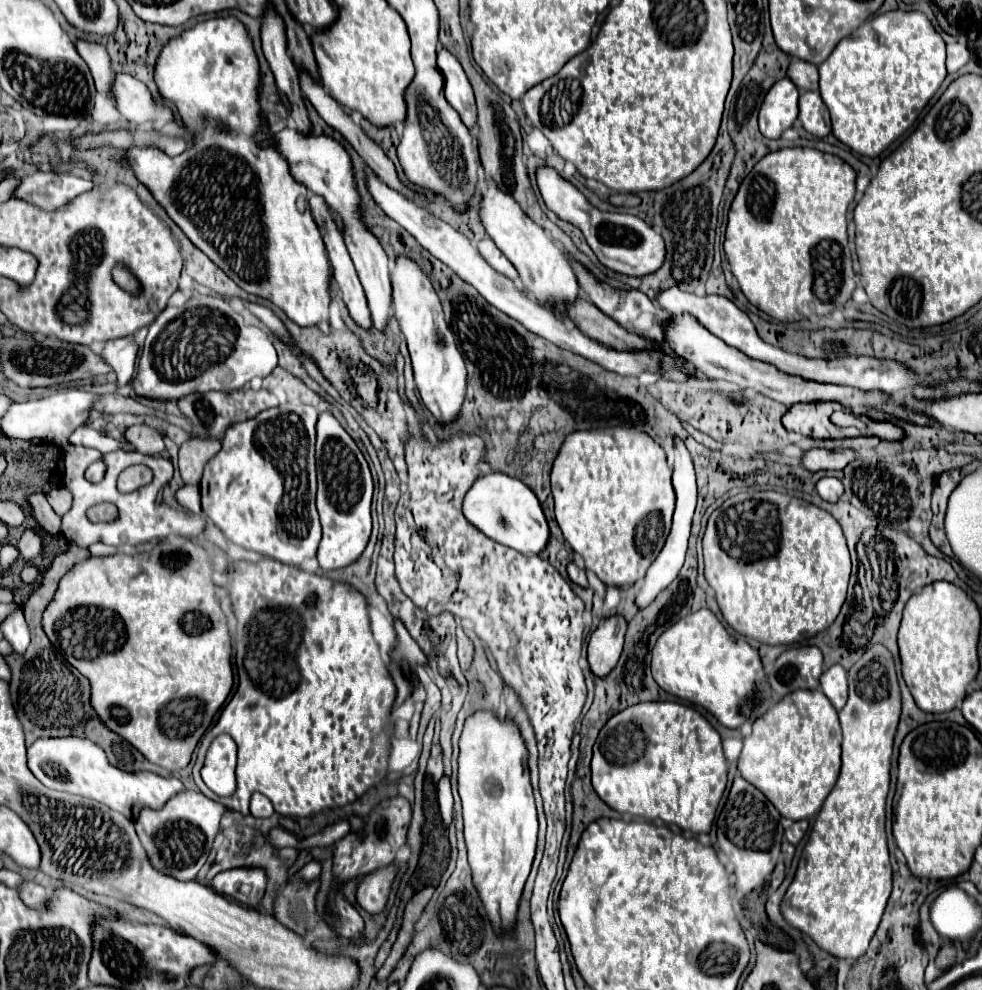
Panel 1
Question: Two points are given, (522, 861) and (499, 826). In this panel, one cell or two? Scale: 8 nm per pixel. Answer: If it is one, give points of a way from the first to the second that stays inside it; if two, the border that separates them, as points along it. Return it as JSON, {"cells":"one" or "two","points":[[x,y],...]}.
{"cells":"one","points":[[509,840]]}

